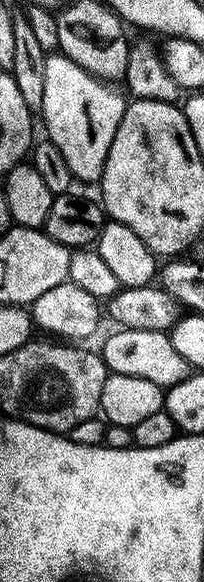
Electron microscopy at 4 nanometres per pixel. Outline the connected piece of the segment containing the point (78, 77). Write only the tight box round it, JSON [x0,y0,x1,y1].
[41,55,128,182]

